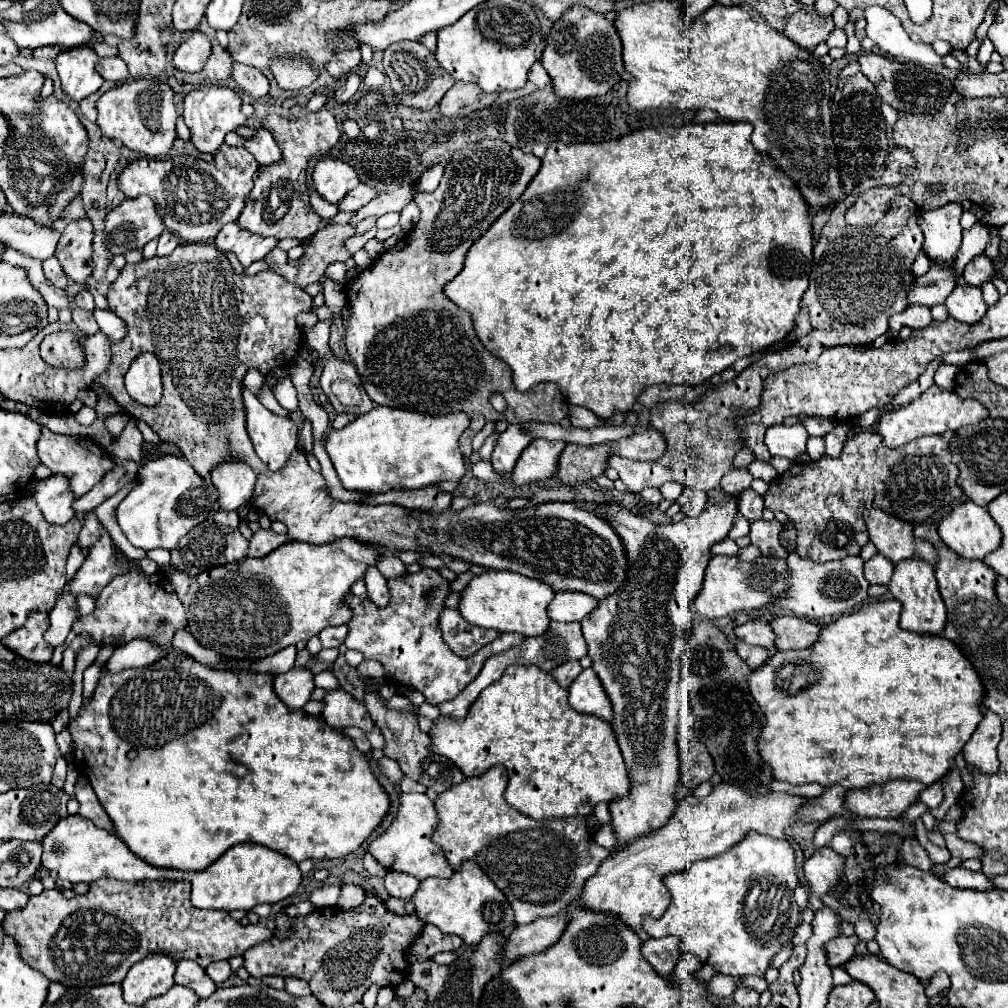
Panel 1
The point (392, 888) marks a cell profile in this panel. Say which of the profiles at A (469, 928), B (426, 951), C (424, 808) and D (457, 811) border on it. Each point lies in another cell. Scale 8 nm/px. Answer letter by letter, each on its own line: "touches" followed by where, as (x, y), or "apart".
A: touches (416, 890)
B: apart
C: touches (405, 873)
D: apart

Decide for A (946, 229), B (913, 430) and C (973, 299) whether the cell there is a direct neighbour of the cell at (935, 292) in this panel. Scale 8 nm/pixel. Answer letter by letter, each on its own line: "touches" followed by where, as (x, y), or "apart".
A: touches (942, 264)
B: apart
C: touches (951, 292)

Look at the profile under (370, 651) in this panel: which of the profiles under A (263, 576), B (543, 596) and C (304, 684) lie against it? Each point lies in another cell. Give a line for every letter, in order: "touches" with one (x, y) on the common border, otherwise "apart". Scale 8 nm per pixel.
A: touches (349, 607)
B: touches (513, 632)
C: apart

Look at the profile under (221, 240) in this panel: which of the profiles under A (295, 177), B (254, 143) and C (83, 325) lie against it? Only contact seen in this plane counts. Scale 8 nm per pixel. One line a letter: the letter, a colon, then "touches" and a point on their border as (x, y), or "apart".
A: touches (255, 233)
B: apart
C: apart

